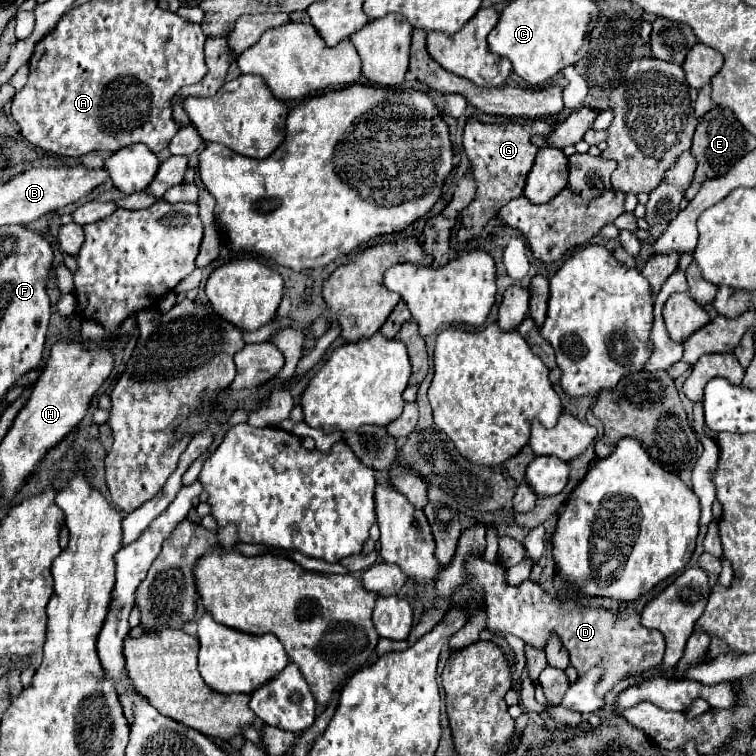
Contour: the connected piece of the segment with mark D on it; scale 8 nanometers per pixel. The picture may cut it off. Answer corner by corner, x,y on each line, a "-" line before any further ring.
471,556
465,566
473,574
471,582
467,582
467,584
483,596
483,602
485,602
485,608
487,608
487,628
489,630
501,630
501,632
515,634
521,640
527,640
529,644
539,646
539,648
545,646
545,640
547,640
549,632
557,632
561,636
561,640
563,640
563,646
567,648
567,652
571,656
571,666
577,670
579,676
585,674
593,666
603,666
603,678
599,682
599,694
603,694
603,696
623,676
627,676
627,674
641,674
641,672
649,670
651,666
661,664
661,660
663,660
665,654
665,638
663,638
663,634
659,634
659,630
645,628
639,622
639,614
635,614
635,612
627,612
621,618
619,614
613,614
609,610
593,610
593,608
581,610
581,608
577,608
577,604
573,600
563,602
563,600
551,598
537,582
531,582
531,580
525,580
519,586
507,586
505,584
505,568
501,564
485,562
483,558

